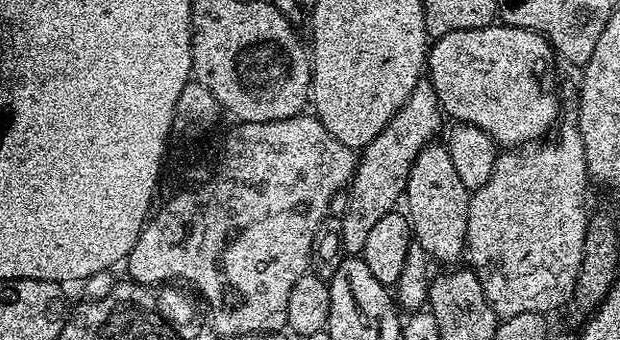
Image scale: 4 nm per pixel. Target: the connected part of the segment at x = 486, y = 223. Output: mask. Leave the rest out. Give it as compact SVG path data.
M578 123L562 124L558 125L559 137L556 140L500 151L495 157L489 182L471 192L465 248L469 256L471 252L469 264L477 270L481 290L485 290L485 298L489 298L496 316L500 318L530 312L551 314L554 308L562 309L566 305L577 286L589 215L589 177Z

